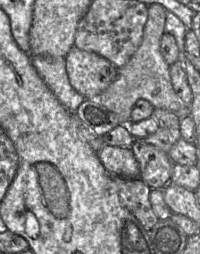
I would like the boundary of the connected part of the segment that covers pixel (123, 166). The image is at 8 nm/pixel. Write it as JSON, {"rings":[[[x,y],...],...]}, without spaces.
{"rings":[[[104,145],[98,152],[98,158],[112,176],[137,179],[140,167],[130,148]]]}

